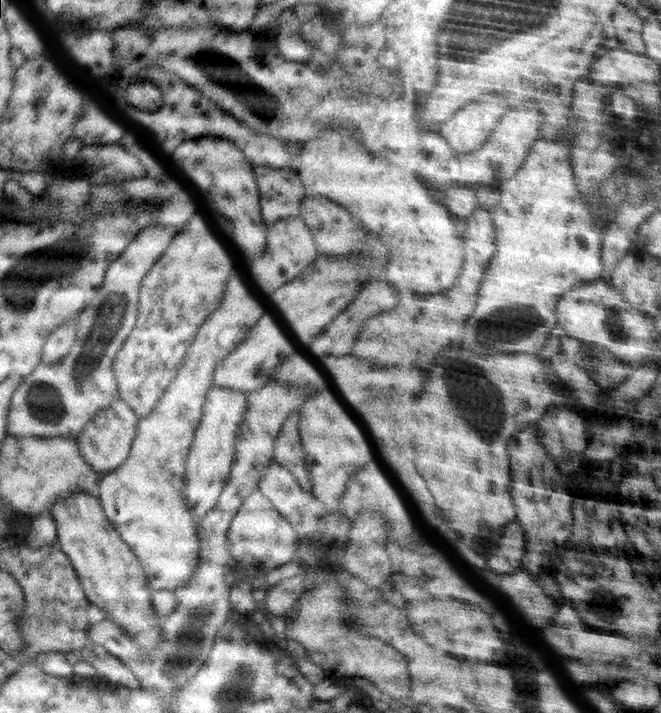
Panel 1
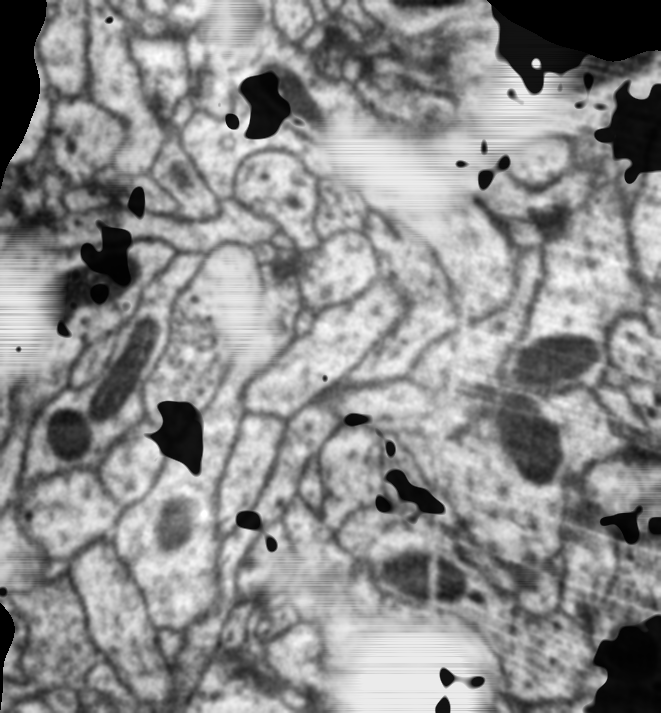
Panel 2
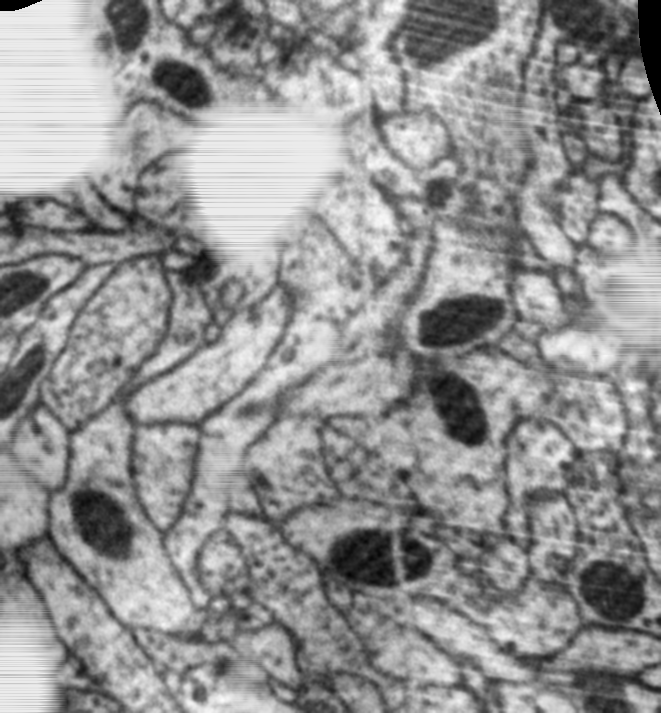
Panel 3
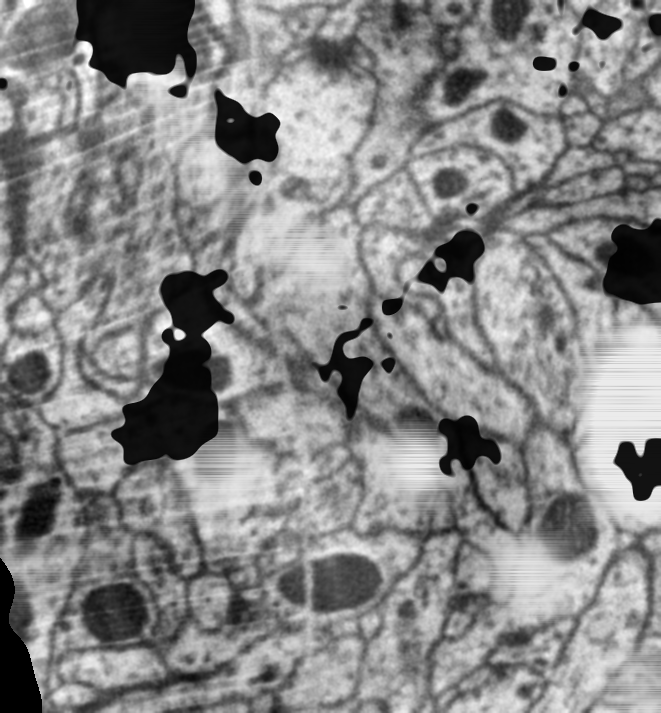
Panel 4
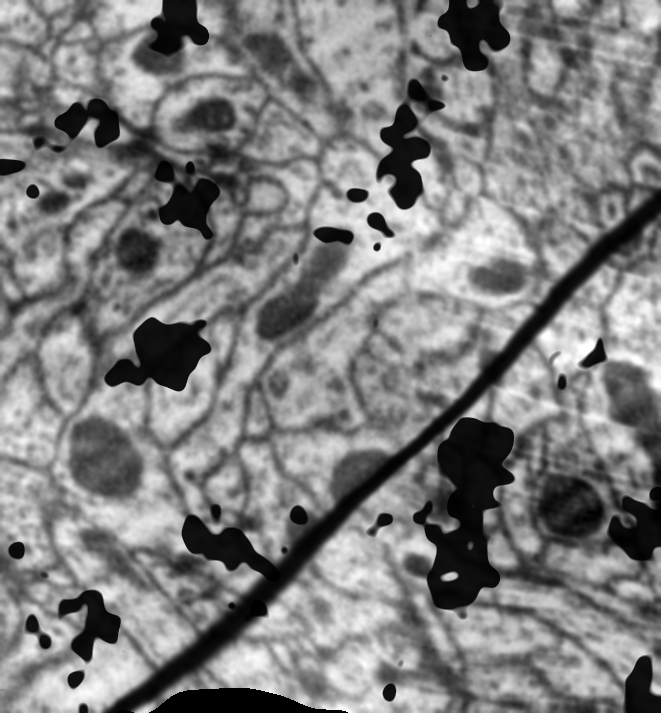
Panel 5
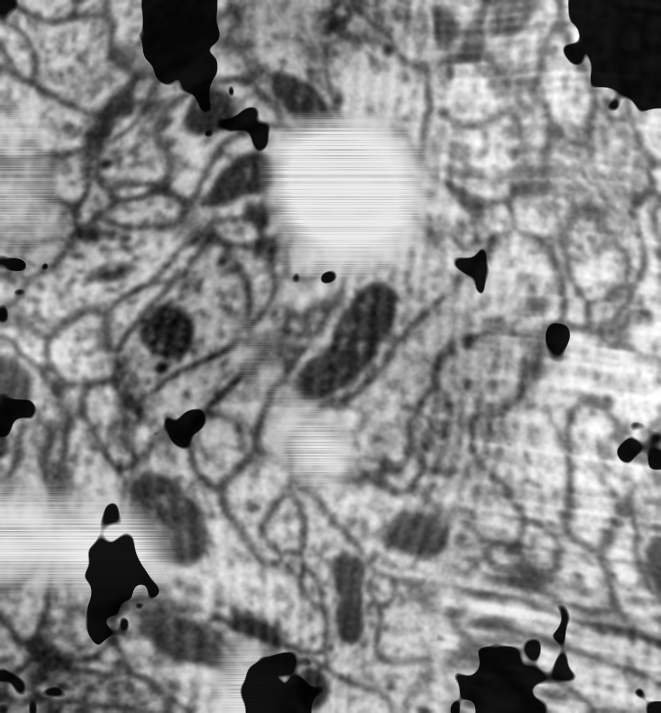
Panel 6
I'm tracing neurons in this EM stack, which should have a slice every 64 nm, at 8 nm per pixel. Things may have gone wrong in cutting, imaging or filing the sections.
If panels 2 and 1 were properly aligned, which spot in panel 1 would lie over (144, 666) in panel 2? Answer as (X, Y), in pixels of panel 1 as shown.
(144, 626)

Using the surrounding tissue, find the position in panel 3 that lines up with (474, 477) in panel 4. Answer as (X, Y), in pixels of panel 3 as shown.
(195, 461)

